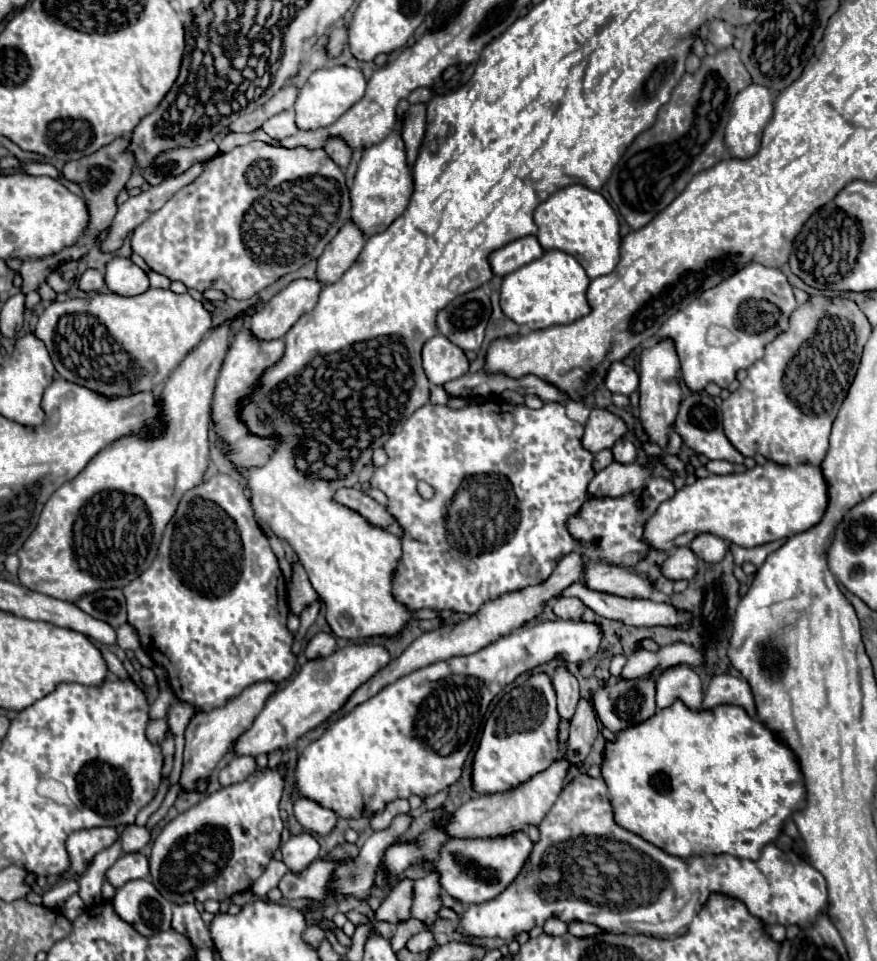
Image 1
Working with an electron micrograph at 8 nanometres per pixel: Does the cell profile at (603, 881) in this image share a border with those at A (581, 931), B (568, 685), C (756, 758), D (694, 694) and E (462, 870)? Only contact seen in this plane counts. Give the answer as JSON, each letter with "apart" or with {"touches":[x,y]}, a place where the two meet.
{"A":{"touches":[588,923]},"B":"apart","C":{"touches":[661,847]},"D":"apart","E":{"touches":[508,884]}}

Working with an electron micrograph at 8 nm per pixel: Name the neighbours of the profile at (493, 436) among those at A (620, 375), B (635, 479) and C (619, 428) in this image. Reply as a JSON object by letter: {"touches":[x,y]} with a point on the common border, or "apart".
{"A":"apart","B":{"touches":[587,486]},"C":{"touches":[584,446]}}

